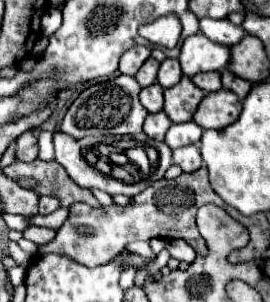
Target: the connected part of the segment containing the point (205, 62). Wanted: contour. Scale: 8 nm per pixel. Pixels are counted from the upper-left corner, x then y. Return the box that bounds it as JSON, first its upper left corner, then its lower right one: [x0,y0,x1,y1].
[178,34,230,78]

